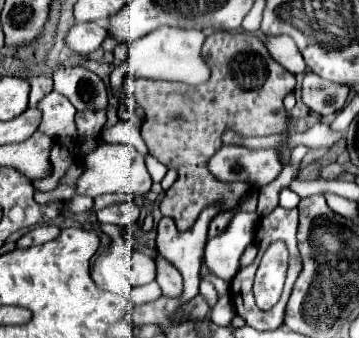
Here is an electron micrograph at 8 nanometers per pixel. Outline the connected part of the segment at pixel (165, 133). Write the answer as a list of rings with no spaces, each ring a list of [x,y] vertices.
[[[213,33],[203,43],[203,55],[211,67],[211,77],[199,87],[159,79],[137,79],[135,83],[137,103],[145,111],[141,137],[151,155],[179,173],[173,187],[165,191],[159,209],[175,219],[181,231],[189,229],[205,207],[221,205],[221,211],[235,209],[251,191],[247,183],[221,183],[209,173],[207,161],[223,145],[221,133],[227,129],[237,131],[241,137],[285,133],[289,123],[283,97],[295,89],[295,75],[281,67],[265,43],[251,33]]]

